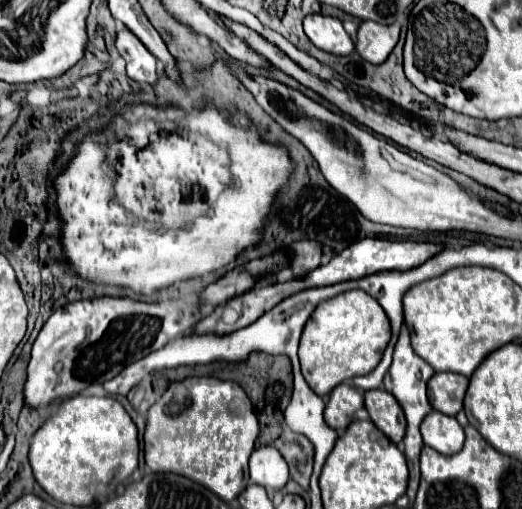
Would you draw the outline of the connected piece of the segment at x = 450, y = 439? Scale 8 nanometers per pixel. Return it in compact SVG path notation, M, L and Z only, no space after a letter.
M437 411L425 417L425 421L421 423L421 435L423 435L425 445L433 447L435 451L443 455L459 453L465 441L463 427L457 423L457 419L437 413Z

